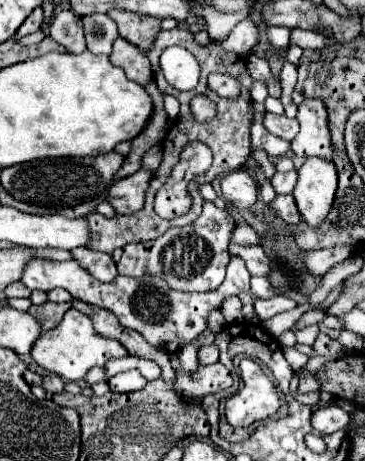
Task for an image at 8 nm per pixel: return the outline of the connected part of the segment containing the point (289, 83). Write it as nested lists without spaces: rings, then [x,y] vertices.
[[[285,62],[285,78],[281,78],[281,80],[283,80],[285,92],[291,92],[295,88],[295,82],[297,82],[297,68],[293,64]]]

